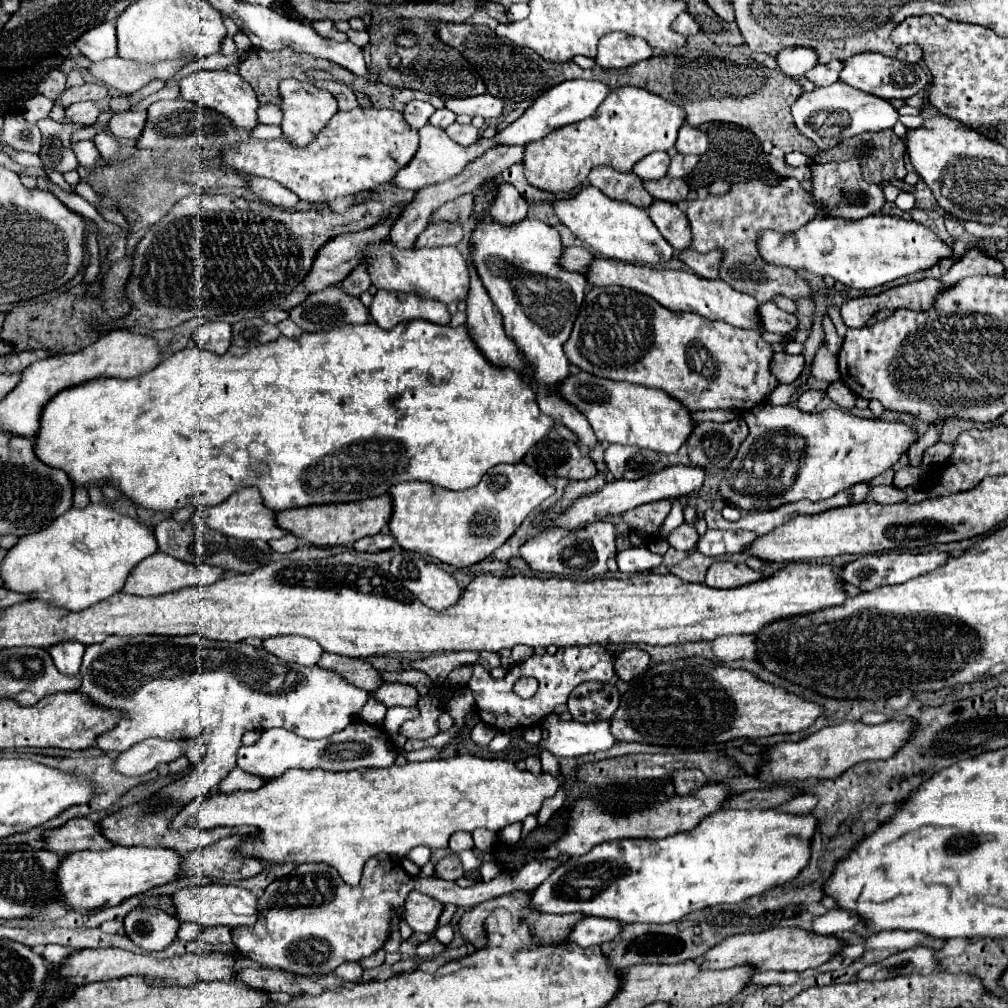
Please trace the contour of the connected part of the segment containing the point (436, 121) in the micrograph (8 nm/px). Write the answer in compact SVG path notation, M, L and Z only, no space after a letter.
M436 110L430 118L430 124L438 126L438 128L448 128L454 120L456 120L456 116L450 110Z

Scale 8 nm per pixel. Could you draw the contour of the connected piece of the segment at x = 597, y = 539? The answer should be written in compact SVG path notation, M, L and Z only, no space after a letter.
M596 522L588 524L580 530L562 530L562 528L548 528L538 536L526 540L520 548L520 558L530 566L534 572L554 574L572 580L592 580L600 578L608 572L606 560L616 554L616 532L612 524Z

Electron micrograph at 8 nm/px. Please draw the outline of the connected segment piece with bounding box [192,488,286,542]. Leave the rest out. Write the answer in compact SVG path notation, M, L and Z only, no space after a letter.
M240 488L236 490L232 496L228 496L224 502L216 504L216 506L208 506L208 508L200 508L194 512L192 522L196 526L208 526L212 530L218 530L226 536L234 536L240 540L264 540L270 542L274 538L282 538L286 536L284 528L276 526L276 514L264 504L260 490L256 488Z

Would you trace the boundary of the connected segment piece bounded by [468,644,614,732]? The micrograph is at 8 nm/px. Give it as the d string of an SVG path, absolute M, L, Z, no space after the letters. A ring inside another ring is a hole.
M592 644L592 648L560 648L554 656L544 654L544 656L530 656L528 660L514 664L508 668L506 676L502 680L494 680L486 666L482 664L474 664L474 674L468 682L468 688L472 690L474 698L476 698L476 710L480 714L480 718L490 724L496 730L504 730L510 732L514 728L520 726L534 726L538 724L544 716L552 714L552 710L560 704L568 702L570 692L588 680L596 680L596 682L610 682L614 678L614 656L600 644ZM520 676L534 676L540 682L538 692L532 698L522 700L516 692L514 692L514 684Z

